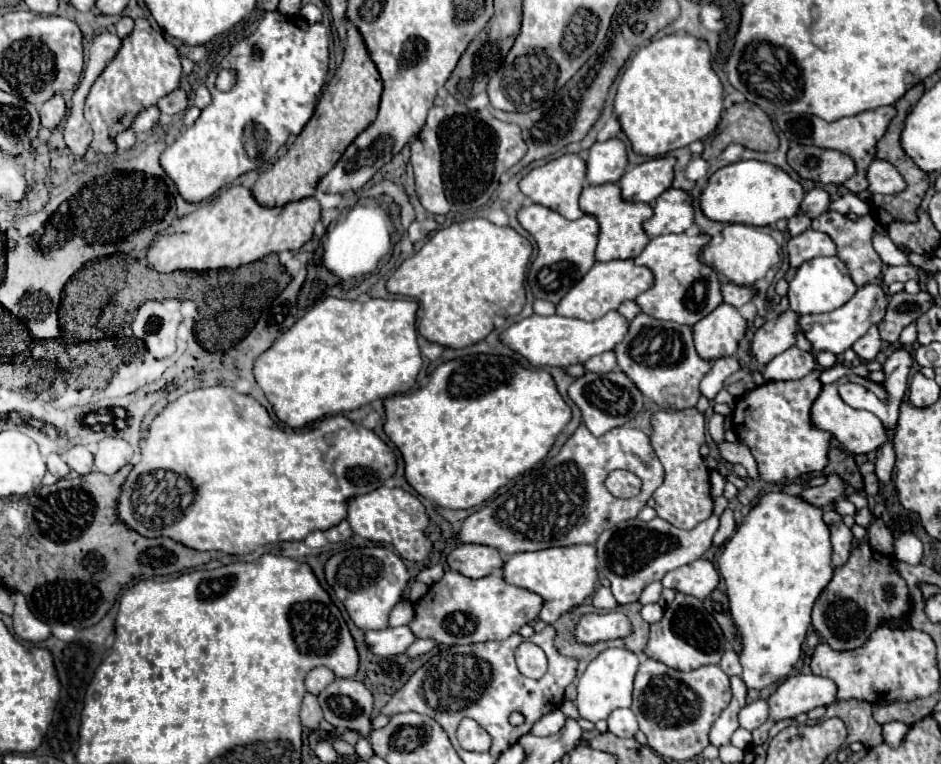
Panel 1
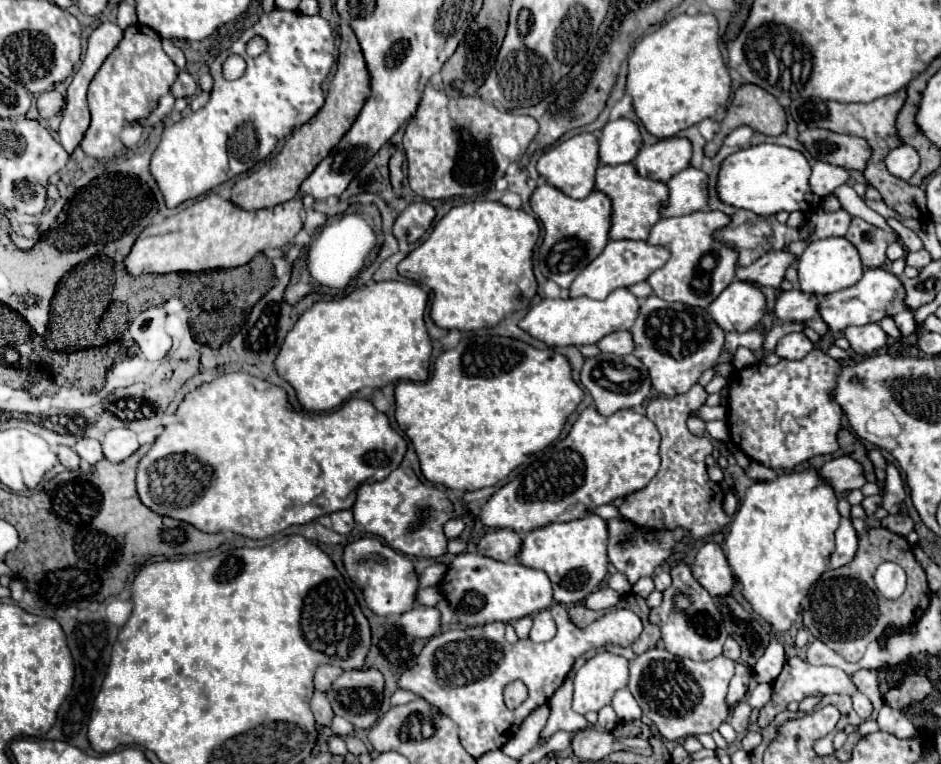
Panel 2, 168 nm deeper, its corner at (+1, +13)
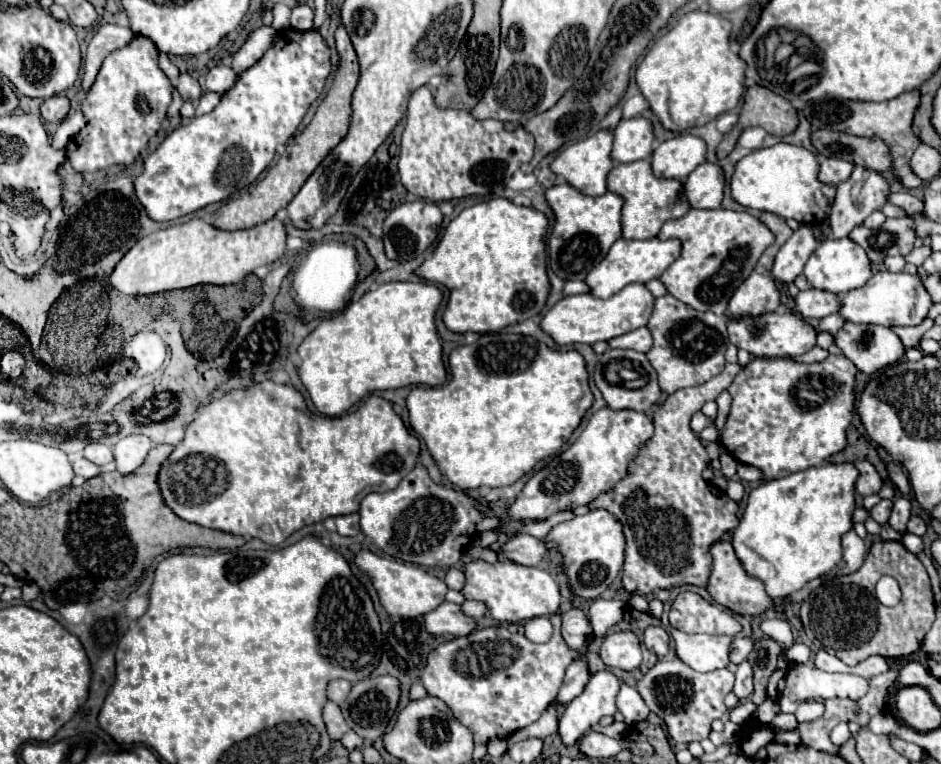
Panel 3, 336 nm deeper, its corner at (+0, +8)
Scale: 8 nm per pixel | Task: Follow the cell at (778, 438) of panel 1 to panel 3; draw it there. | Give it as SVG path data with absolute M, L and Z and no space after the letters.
M830 355L828 359L824 359L820 363L812 363L812 365L796 363L796 361L790 361L790 359L752 359L736 375L736 379L732 381L732 385L728 387L728 391L732 395L732 409L730 409L730 415L726 419L724 431L722 431L722 445L724 445L724 449L736 461L758 467L764 473L764 479L780 479L780 477L792 475L796 471L804 471L804 469L814 467L814 465L822 465L830 455L840 453L846 447L846 429L848 429L848 425L852 421L852 411L854 411L854 375L856 375L856 367L852 363L850 365L848 363L850 361L844 355Z

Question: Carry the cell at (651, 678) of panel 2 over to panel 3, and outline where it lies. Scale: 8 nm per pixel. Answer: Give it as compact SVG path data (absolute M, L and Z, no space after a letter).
M674 657L656 661L656 665L650 667L648 673L644 673L644 677L636 683L636 691L648 709L664 721L666 733L674 743L692 743L706 739L710 735L712 721L728 715L724 697L732 691L732 685L734 673L728 667L710 673L698 673Z

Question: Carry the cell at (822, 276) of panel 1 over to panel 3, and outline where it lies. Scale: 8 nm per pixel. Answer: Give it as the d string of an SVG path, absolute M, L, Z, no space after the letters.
M844 237L844 239L820 241L820 245L810 255L810 259L804 267L804 275L814 289L840 295L840 293L848 293L852 289L864 287L866 281L872 277L872 271L870 271L870 261L868 261L864 249L860 245L856 245L854 241L850 241L848 237Z

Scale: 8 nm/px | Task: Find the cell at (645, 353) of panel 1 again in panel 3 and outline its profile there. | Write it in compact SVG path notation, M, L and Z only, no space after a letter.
M664 295L654 301L654 311L646 325L652 333L654 343L646 357L658 373L658 385L664 393L670 395L678 389L702 385L724 369L724 353L728 347L726 323L726 315L696 311L690 305L674 299L672 295Z

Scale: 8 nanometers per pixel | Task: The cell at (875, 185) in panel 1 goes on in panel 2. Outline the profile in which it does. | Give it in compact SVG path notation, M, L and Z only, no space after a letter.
M899 146L895 150L889 152L889 156L885 158L885 164L887 164L887 170L893 174L893 176L899 176L903 180L909 180L917 170L919 170L919 154L913 146Z

